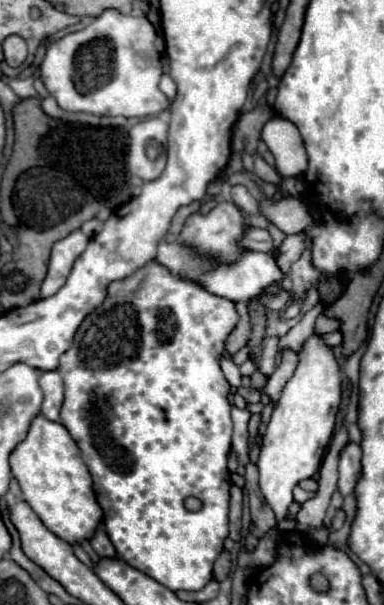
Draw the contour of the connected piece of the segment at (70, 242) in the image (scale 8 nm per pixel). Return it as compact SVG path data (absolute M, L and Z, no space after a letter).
M80 229L72 231L68 237L54 243L52 255L50 255L50 271L48 271L48 275L42 283L42 289L40 289L42 299L56 295L56 291L66 283L72 263L76 261L76 257L82 255L86 245L88 245L88 239Z

